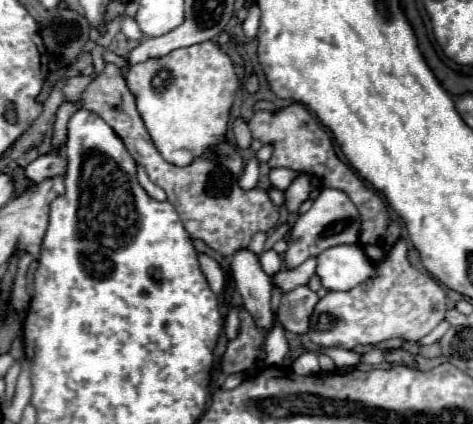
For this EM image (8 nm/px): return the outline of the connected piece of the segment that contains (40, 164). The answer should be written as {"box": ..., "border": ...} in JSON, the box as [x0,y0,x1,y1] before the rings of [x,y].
{"box":[24,154,66,182],"border":[[[60,154],[60,156],[38,156],[34,162],[30,162],[26,168],[24,168],[24,176],[32,182],[42,182],[46,178],[52,178],[52,176],[64,176],[64,168],[66,168],[66,156]]]}

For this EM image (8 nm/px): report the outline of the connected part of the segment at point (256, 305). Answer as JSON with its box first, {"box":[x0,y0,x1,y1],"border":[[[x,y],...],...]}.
{"box":[230,248,272,330],"border":[[[242,248],[234,252],[230,269],[236,290],[244,300],[244,306],[248,308],[248,312],[252,312],[252,316],[256,316],[256,324],[270,330],[272,282],[268,274],[262,270],[258,256],[252,250]]]}

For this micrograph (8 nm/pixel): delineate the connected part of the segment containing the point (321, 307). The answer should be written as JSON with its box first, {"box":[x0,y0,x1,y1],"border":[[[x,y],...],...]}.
{"box":[308,238,446,348],"border":[[[400,238],[388,258],[376,264],[376,278],[348,292],[328,292],[310,316],[308,336],[322,348],[354,348],[360,344],[376,344],[388,338],[420,340],[434,330],[446,314],[446,294],[430,276],[410,266],[406,258],[406,240]]]}

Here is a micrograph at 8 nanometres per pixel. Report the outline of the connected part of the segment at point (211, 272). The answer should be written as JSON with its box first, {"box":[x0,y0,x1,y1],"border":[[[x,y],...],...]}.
{"box":[198,254,224,294],"border":[[[200,254],[200,256],[198,256],[198,262],[200,262],[200,268],[202,268],[202,272],[204,272],[204,276],[206,276],[212,292],[214,292],[214,294],[220,294],[222,288],[224,288],[224,272],[220,270],[218,262],[212,260],[212,258],[206,256],[206,254]]]}

